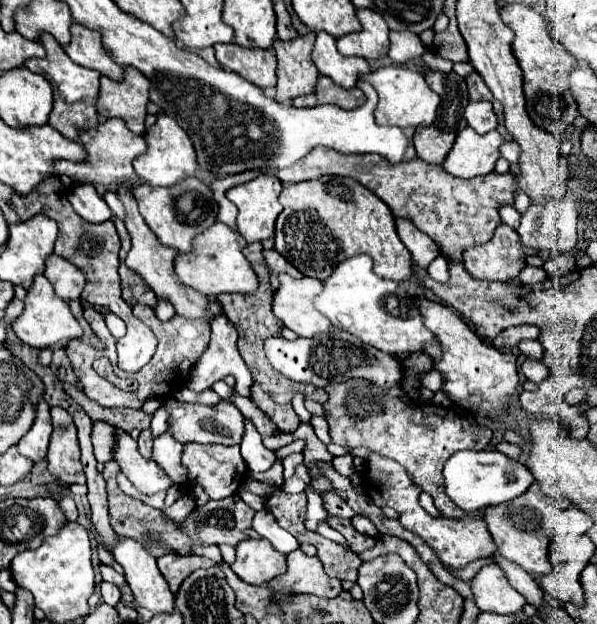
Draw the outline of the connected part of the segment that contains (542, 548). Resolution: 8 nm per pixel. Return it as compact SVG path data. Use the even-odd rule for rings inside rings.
M533 483L517 501L509 501L509 505L493 505L493 509L485 511L485 523L493 541L499 547L499 553L517 565L521 565L527 573L547 575L551 571L551 561L547 555L549 549L549 535L543 529L541 509L549 505L549 497L541 491L539 483Z

